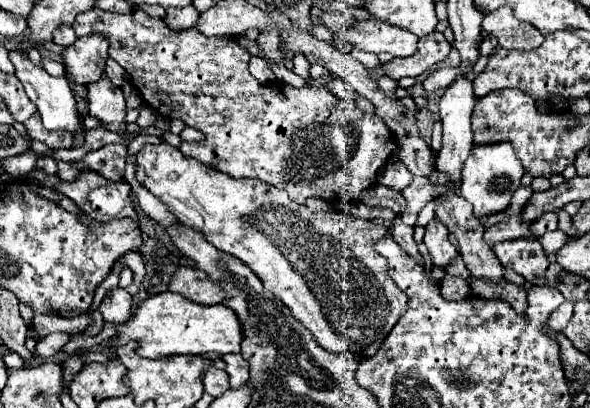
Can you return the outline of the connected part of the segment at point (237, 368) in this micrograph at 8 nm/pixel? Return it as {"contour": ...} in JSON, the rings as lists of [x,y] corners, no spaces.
{"contour":[[[226,355],[226,373],[230,375],[230,387],[240,389],[248,381],[248,361],[244,361],[242,355]]]}

